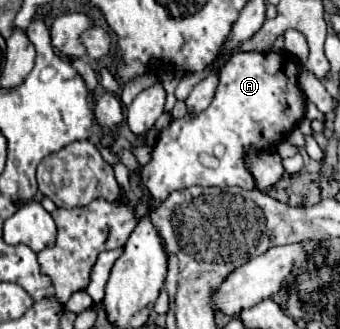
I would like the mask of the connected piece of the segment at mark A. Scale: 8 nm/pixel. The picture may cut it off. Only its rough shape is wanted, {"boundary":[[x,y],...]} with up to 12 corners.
{"boundary":[[239,52],[213,102],[173,120],[145,166],[149,206],[241,186],[305,114],[297,62]]}

